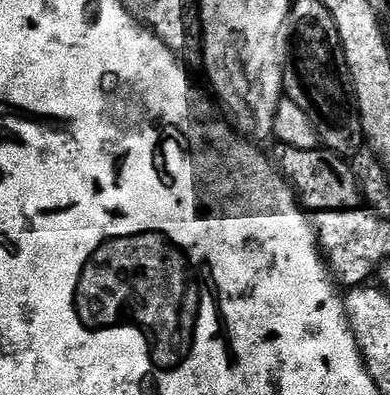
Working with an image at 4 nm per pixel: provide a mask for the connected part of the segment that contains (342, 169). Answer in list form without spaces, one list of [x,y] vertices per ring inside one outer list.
[[[283,146],[277,157],[277,170],[295,191],[300,203],[308,211],[316,210],[358,210],[361,206],[361,183],[355,177],[350,161],[326,148],[306,150]]]

